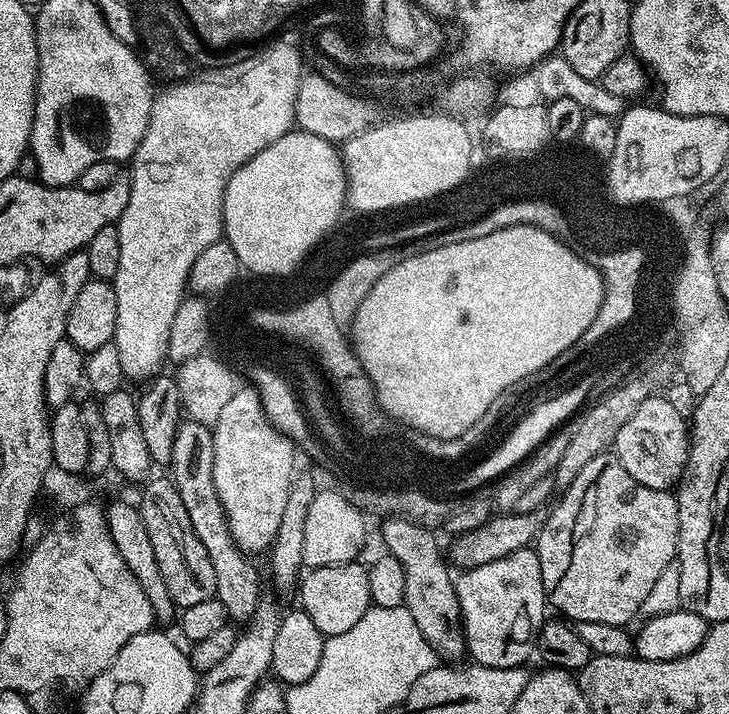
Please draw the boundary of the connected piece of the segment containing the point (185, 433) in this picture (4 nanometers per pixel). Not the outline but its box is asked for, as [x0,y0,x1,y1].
[170,421,262,622]

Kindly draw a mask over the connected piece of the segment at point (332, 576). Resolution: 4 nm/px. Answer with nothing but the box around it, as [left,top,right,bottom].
[298,562,373,638]

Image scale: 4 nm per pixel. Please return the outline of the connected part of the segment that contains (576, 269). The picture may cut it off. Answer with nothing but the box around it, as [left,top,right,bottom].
[350,226,603,440]

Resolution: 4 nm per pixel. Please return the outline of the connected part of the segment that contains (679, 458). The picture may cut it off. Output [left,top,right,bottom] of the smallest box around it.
[614,394,690,492]

